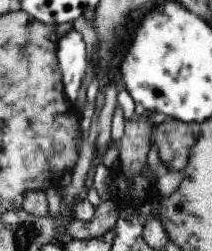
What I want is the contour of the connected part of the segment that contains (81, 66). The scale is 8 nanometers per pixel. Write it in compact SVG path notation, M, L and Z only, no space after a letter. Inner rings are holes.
M74 29L59 37L56 59L61 69L65 99L75 104L88 67L86 44L83 35Z

